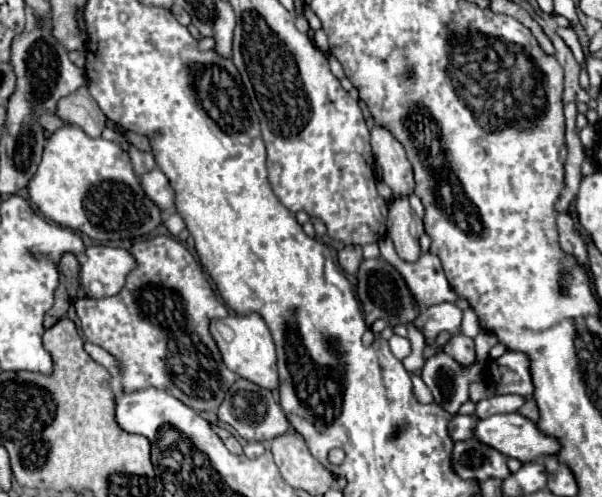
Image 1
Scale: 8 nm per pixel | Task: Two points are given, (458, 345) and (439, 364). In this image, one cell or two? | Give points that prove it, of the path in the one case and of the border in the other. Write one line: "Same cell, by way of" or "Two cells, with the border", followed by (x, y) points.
Two cells, with the border (442, 351), (464, 367), (475, 363)

